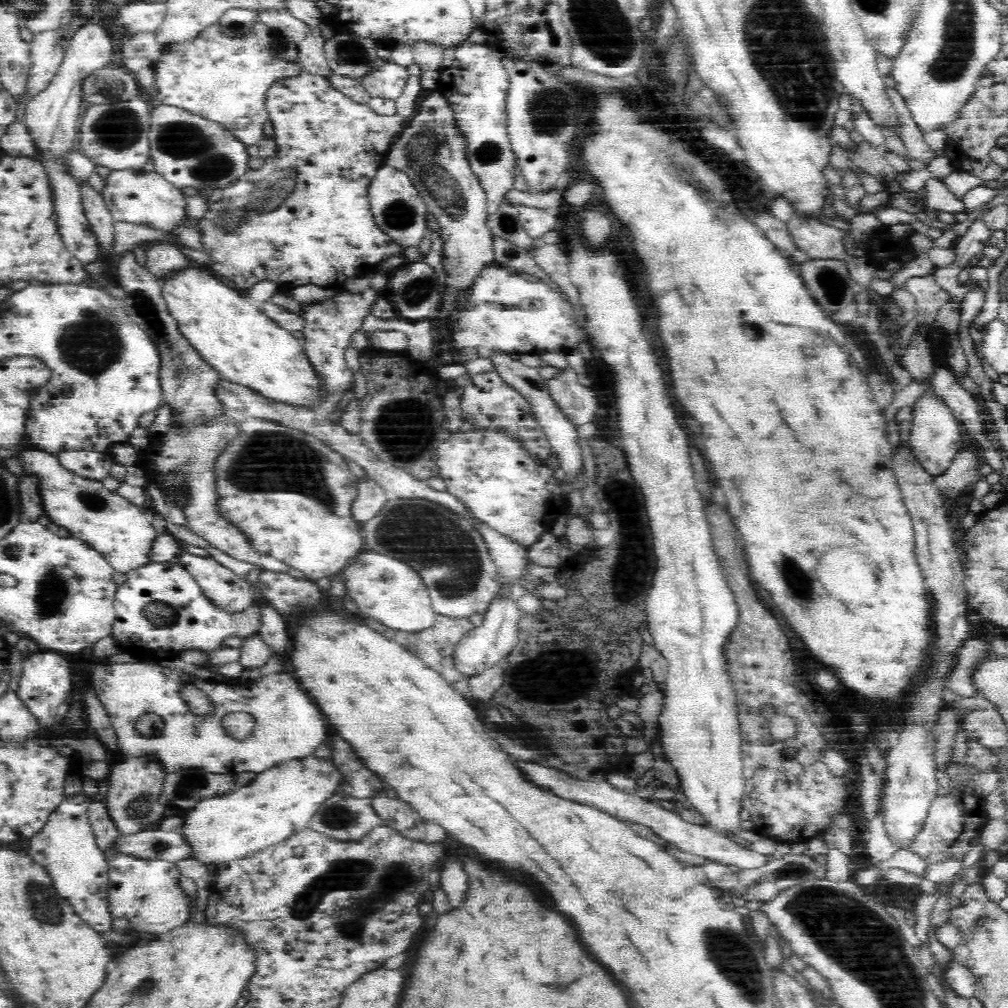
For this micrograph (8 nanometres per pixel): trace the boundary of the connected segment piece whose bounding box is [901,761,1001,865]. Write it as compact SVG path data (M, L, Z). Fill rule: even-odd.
M950 761L946 766L946 776L952 782L950 790L947 794L936 792L936 798L932 798L920 830L912 838L902 840L902 845L910 852L916 852L927 865L950 859L962 861L970 850L985 852L987 848L982 841L982 829L990 820L986 811L986 798L1001 783L998 766L996 762L988 768L978 768L968 762Z

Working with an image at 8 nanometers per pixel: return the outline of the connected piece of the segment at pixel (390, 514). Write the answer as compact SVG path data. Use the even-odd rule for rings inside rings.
M419 496L398 497L395 500L386 501L376 516L361 521L360 526L362 526L360 532L362 532L366 550L384 552L386 556L404 561L415 569L429 592L433 609L438 615L453 619L468 619L472 614L485 615L491 604L496 601L510 599L510 586L508 582L503 582L503 570L495 563L490 547L479 531L477 519L467 511L460 514L440 502Z

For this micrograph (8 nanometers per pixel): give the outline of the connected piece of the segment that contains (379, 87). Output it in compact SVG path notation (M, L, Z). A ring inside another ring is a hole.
M386 61L384 66L360 79L371 96L396 100L398 96L404 95L408 78L410 78L408 65Z

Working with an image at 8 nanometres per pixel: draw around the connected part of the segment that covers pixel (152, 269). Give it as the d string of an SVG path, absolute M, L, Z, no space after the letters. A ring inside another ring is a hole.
M154 242L146 245L147 269L154 278L164 284L172 276L187 271L194 262L190 262L181 251L173 245L164 242Z

